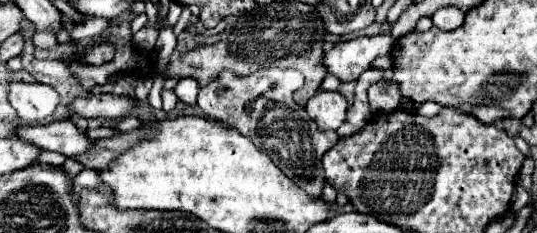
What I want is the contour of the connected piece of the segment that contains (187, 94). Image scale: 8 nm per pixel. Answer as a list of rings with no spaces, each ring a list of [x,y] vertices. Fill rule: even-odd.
[[[194,77],[180,79],[180,83],[176,85],[174,93],[178,95],[180,101],[184,101],[188,105],[194,105],[196,103],[196,95],[198,95],[198,81]]]

